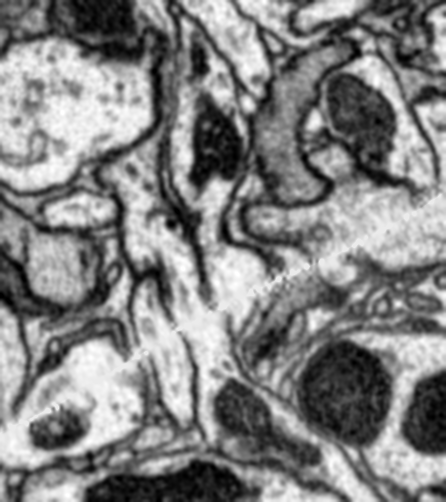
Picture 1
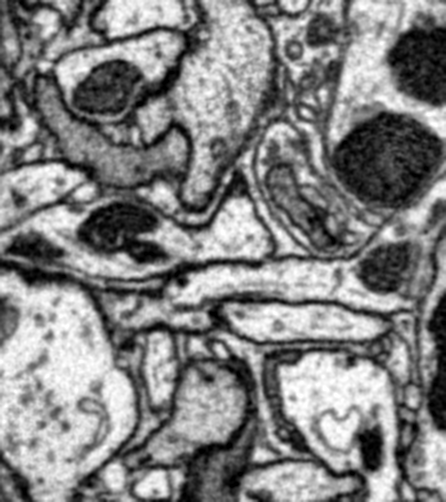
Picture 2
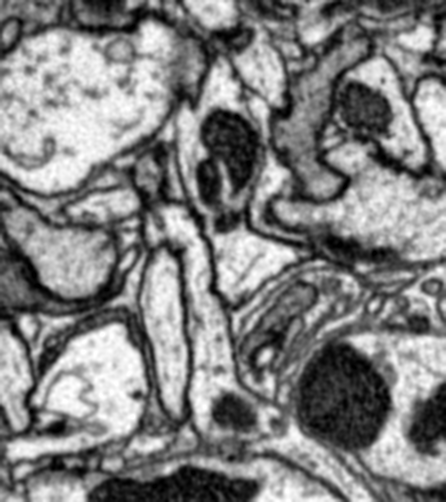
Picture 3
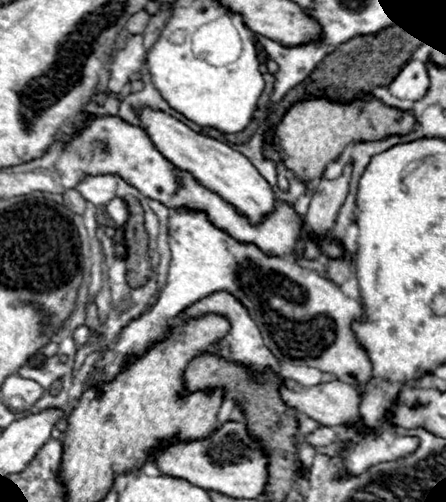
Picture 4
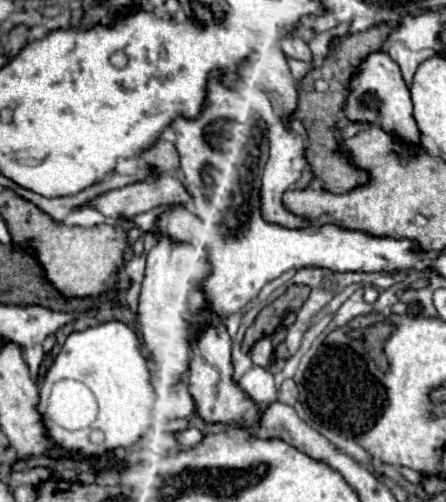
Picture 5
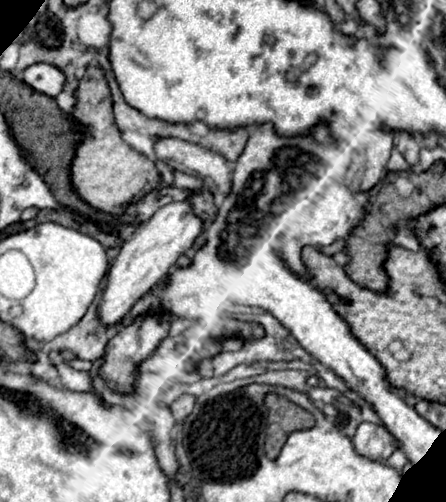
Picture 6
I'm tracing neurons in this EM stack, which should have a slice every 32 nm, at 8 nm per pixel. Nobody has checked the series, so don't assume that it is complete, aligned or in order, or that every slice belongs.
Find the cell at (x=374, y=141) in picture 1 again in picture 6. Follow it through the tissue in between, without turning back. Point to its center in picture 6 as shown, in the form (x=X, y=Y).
(x=444, y=232)

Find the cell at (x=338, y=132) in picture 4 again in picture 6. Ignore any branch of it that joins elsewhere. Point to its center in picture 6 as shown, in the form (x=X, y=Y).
(x=108, y=175)

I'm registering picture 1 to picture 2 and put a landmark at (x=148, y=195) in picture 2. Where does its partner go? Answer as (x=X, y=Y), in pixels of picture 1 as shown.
(x=256, y=170)

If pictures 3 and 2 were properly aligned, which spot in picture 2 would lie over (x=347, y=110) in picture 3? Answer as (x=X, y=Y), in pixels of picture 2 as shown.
(x=105, y=105)

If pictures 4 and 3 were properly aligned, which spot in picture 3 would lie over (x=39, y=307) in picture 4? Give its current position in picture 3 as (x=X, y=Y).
(x=377, y=353)

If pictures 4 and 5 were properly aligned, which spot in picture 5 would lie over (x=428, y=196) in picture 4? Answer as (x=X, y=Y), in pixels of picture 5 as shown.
(x=36, y=132)

